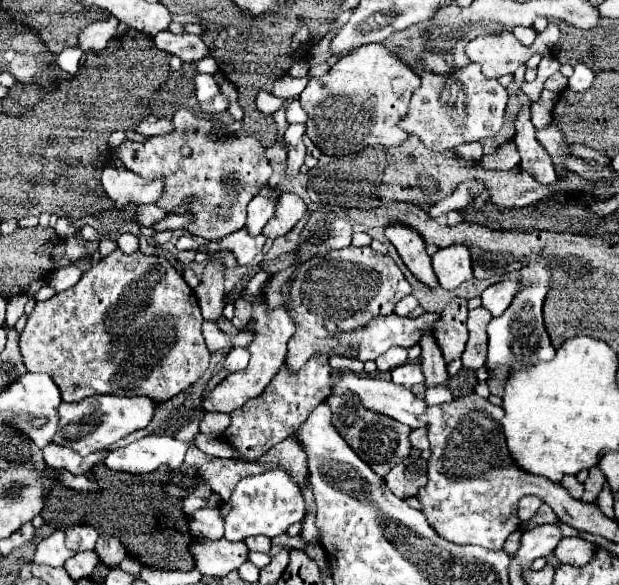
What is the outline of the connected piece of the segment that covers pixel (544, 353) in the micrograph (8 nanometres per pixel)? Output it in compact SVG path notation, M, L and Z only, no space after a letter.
M538 257L528 263L522 271L522 281L526 283L520 293L514 297L512 305L500 315L494 317L488 325L488 363L486 367L492 369L496 365L514 365L516 359L516 369L524 369L534 365L536 361L548 361L554 357L554 347L550 343L550 337L544 329L544 319L542 319L542 305L546 299L546 293L550 291L550 267L548 261Z

